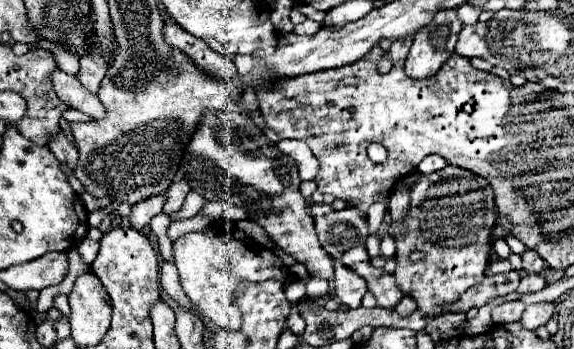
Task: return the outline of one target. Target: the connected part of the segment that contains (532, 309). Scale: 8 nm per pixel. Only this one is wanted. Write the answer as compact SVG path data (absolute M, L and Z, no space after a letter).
M541 302L541 304L531 304L525 308L523 312L523 318L519 320L523 328L529 328L529 330L537 330L539 326L547 324L547 320L553 316L553 304L551 302Z

